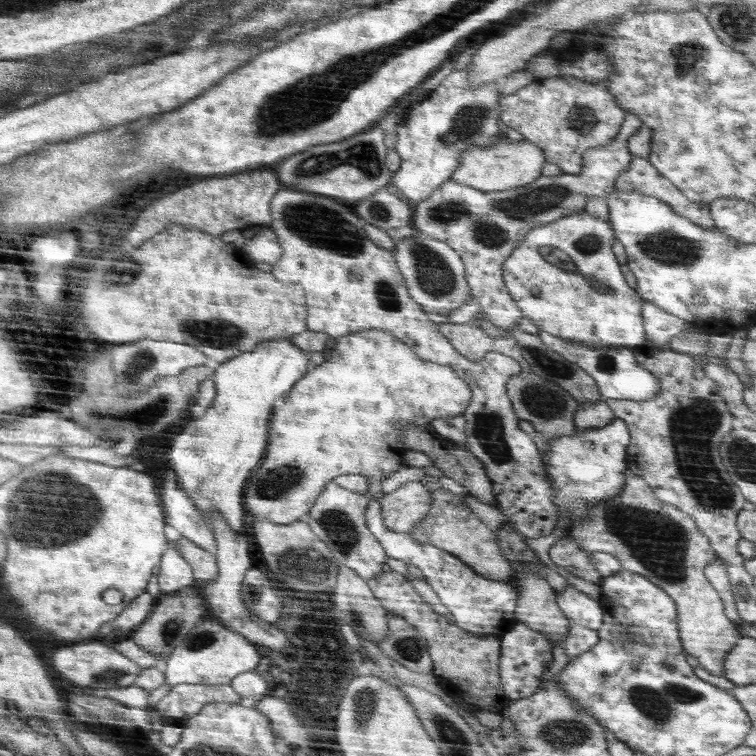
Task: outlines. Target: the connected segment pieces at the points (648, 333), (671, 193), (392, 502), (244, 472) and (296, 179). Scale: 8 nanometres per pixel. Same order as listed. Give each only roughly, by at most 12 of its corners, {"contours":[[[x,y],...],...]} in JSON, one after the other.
{"contours":[[[645,302],[645,340],[666,344],[686,320]],[[633,157],[616,189],[666,201],[679,216],[715,229],[709,204],[691,201],[647,158]],[[420,481],[379,501],[384,524],[408,533],[430,514],[433,498]],[[290,338],[214,365],[216,397],[170,448],[210,523],[242,490],[272,404],[306,374]],[[384,129],[290,156],[280,184],[343,199],[377,194]]]}

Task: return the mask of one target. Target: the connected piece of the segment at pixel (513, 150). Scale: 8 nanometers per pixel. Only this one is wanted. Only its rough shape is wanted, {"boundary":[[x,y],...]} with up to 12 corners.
{"boundary":[[526,139],[470,146],[452,179],[484,192],[541,178],[546,157]]}

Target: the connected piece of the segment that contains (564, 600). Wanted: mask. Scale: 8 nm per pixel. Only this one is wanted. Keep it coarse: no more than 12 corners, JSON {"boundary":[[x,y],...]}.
{"boundary":[[572,585],[557,592],[557,602],[572,624],[595,631],[604,607]]}

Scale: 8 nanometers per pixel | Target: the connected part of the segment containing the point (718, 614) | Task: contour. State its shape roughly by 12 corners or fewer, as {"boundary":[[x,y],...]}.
{"boundary":[[627,470],[570,534],[677,601],[682,644],[726,674],[742,636],[689,513]]}

